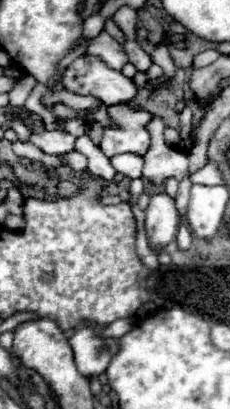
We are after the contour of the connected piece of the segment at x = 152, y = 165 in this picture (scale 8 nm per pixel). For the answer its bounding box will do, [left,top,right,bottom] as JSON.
[142,116,188,182]

